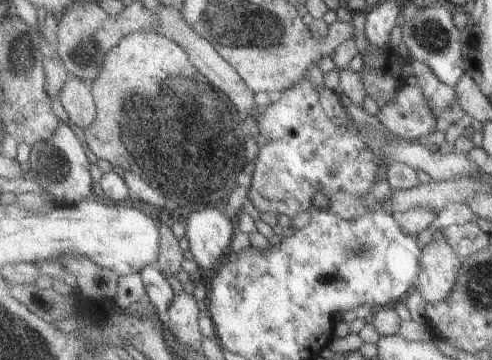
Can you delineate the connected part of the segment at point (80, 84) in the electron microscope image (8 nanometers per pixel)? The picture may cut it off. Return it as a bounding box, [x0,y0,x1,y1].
[58,76,97,130]

